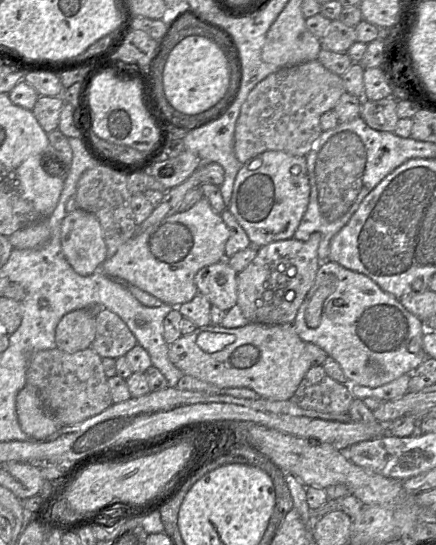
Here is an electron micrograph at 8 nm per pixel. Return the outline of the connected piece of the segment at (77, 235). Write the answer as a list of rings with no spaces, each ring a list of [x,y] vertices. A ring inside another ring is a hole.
[[[80,208],[68,213],[61,223],[61,248],[79,275],[89,276],[100,270],[107,259],[107,247],[98,218]]]

